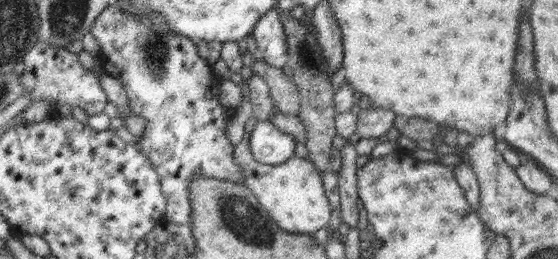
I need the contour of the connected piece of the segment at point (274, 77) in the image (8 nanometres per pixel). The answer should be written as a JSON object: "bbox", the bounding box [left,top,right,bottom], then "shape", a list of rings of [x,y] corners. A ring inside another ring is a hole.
{"bbox":[251,55,300,115],"shape":[[[255,55],[251,70],[263,79],[269,87],[271,99],[282,115],[299,115],[300,95],[297,85],[281,69],[273,67]]]}

